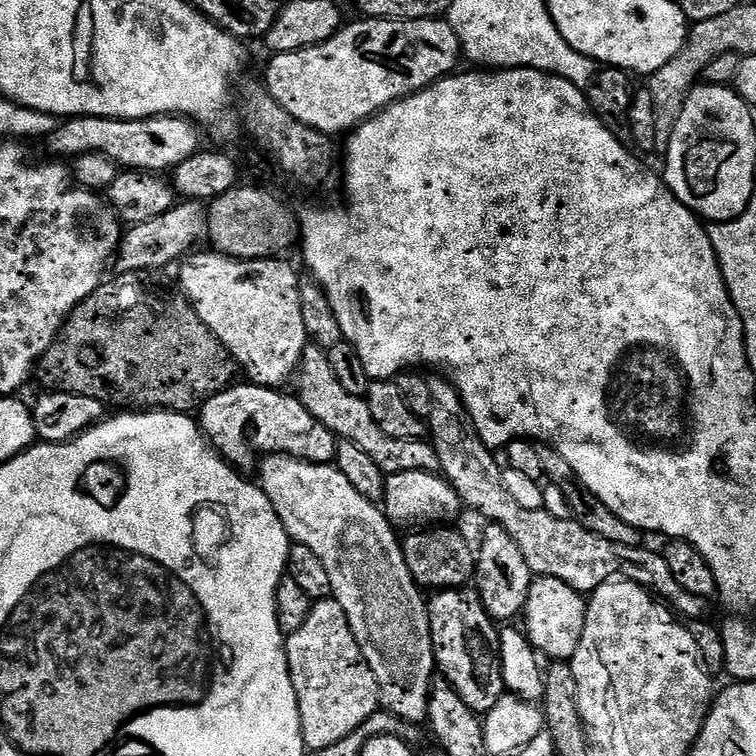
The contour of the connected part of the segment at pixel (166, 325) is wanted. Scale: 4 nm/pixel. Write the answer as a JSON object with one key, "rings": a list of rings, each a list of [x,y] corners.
{"rings":[[[120,274],[115,277],[117,280],[113,282],[113,284],[108,284],[109,282],[101,283],[99,288],[94,290],[94,294],[92,296],[86,297],[83,302],[80,303],[77,308],[68,315],[68,319],[64,321],[64,325],[60,328],[60,334],[57,336],[55,342],[50,346],[50,350],[43,358],[40,359],[38,365],[38,376],[41,376],[42,379],[48,383],[48,386],[58,386],[59,391],[61,392],[69,392],[70,394],[78,394],[82,398],[94,398],[97,402],[102,406],[107,406],[108,404],[112,407],[112,410],[163,410],[166,412],[183,412],[185,414],[195,413],[200,409],[202,405],[206,403],[210,398],[214,398],[214,394],[218,394],[219,392],[224,391],[225,388],[231,388],[234,381],[238,376],[238,369],[236,366],[236,360],[229,354],[224,346],[220,342],[218,342],[216,335],[211,332],[206,324],[202,322],[202,318],[198,318],[198,314],[192,308],[192,303],[184,297],[179,291],[173,290],[171,292],[168,288],[163,288],[162,285],[159,284],[158,281],[152,280],[156,278],[149,278],[144,274]]]}

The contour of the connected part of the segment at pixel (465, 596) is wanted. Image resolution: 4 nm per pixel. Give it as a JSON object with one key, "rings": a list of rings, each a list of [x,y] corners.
{"rings":[[[440,590],[427,601],[432,649],[436,655],[439,675],[462,698],[462,702],[477,714],[487,714],[506,694],[500,653],[498,628],[488,619],[480,605],[479,595],[468,590]]]}

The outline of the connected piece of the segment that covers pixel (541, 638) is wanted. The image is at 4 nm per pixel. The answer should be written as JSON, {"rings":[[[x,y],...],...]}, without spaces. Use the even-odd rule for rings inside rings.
{"rings":[[[535,577],[526,598],[523,620],[522,631],[541,657],[549,656],[547,659],[552,662],[571,661],[574,650],[578,650],[578,642],[582,638],[586,622],[585,597],[564,582],[558,582],[556,578]]]}

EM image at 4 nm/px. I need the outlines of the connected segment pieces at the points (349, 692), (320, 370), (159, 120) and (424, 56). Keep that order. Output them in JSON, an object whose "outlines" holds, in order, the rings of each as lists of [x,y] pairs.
{"outlines":[[[[329,598],[313,603],[306,622],[302,622],[299,630],[294,630],[294,634],[286,637],[284,653],[288,659],[288,674],[300,711],[300,730],[305,749],[315,753],[326,746],[334,746],[334,742],[342,742],[342,738],[358,730],[358,726],[362,726],[362,722],[366,722],[366,718],[377,711],[378,701],[372,672],[364,663],[358,642],[350,630],[346,610],[342,610],[336,600]]],[[[315,346],[305,348],[304,359],[301,360],[294,377],[295,384],[298,399],[302,402],[302,406],[306,406],[306,410],[310,410],[314,419],[322,422],[322,426],[329,428],[340,440],[354,442],[354,446],[358,446],[363,453],[368,454],[384,473],[415,472],[437,467],[436,451],[427,439],[399,440],[390,438],[382,434],[382,430],[378,430],[378,424],[370,415],[367,399],[342,390],[342,384],[334,378],[325,349]]],[[[73,116],[65,119],[57,127],[51,136],[47,137],[46,144],[53,152],[53,157],[75,158],[85,156],[88,152],[97,152],[108,160],[114,161],[117,166],[133,172],[151,172],[153,174],[168,174],[186,158],[190,158],[195,152],[201,151],[200,136],[197,129],[183,116],[151,116],[145,120],[115,120],[114,118],[102,118],[101,116]]],[[[356,19],[360,20],[354,21],[353,24],[345,23],[340,31],[335,32],[326,42],[297,52],[277,52],[268,64],[266,87],[269,94],[280,103],[282,110],[286,110],[286,114],[294,114],[298,122],[319,132],[347,133],[383,108],[389,108],[394,102],[429,88],[431,84],[444,79],[445,76],[453,75],[457,71],[456,63],[462,60],[458,34],[454,34],[447,19]]]]}

